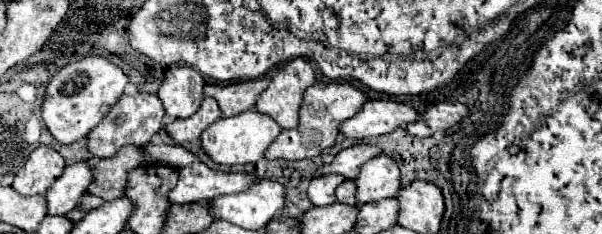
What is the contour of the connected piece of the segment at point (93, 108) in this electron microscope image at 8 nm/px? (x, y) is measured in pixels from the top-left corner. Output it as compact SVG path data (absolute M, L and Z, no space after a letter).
M86 56L78 62L64 66L50 80L44 104L42 104L42 120L48 132L62 144L72 144L84 138L112 108L112 104L124 94L124 86L128 84L122 68L112 64L104 56Z

